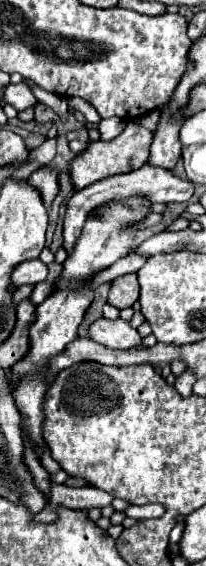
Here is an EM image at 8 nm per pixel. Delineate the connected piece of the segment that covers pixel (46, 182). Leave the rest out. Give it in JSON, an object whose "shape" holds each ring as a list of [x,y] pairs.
{"shape":[[[51,166],[39,168],[39,170],[35,170],[29,176],[29,184],[33,184],[41,192],[41,200],[45,200],[47,210],[51,208],[57,192],[59,192],[59,180],[57,180],[57,176],[59,176],[59,172],[55,168],[51,168]]]}

